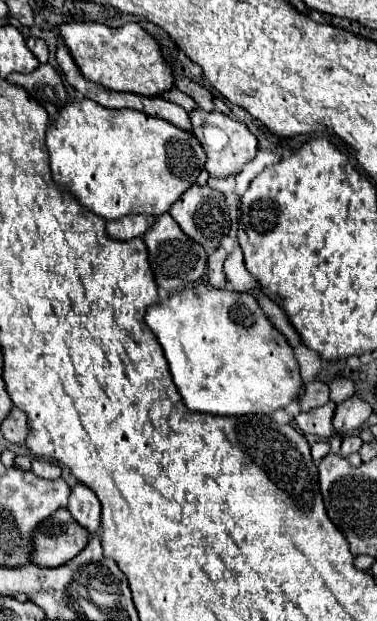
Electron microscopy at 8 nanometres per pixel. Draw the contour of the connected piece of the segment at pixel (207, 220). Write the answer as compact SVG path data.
M193 185L191 189L187 189L183 193L183 197L179 197L179 201L171 207L169 215L179 223L179 227L185 231L187 237L191 237L199 245L203 245L209 253L215 251L221 245L221 239L227 235L225 229L231 225L229 207L225 203L225 195L215 191L215 189L211 189L209 185L205 185L205 187Z

